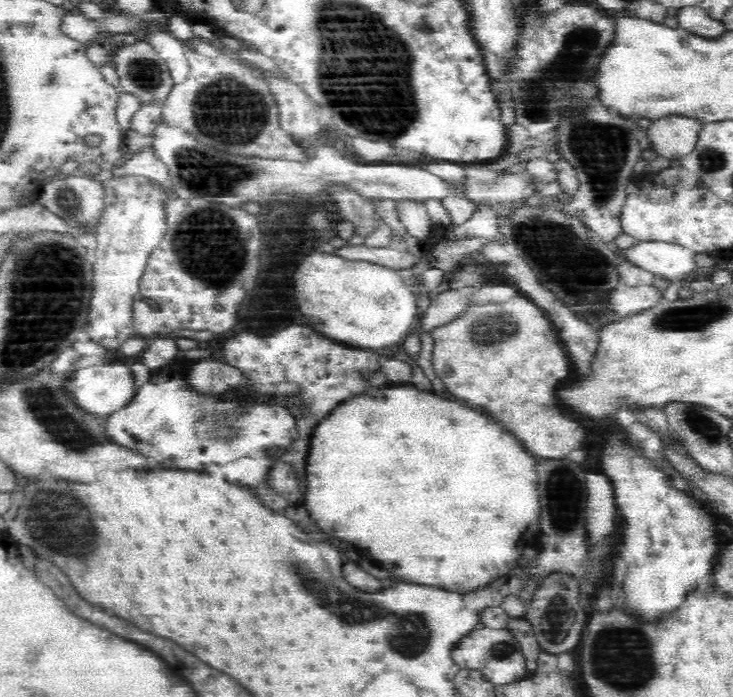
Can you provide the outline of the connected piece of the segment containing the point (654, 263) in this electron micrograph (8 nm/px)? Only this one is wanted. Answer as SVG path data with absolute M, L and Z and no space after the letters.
M639 241L636 248L624 252L622 257L670 282L684 280L697 268L696 254L676 243Z

